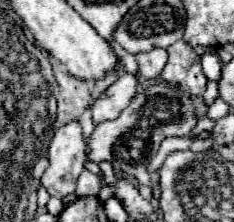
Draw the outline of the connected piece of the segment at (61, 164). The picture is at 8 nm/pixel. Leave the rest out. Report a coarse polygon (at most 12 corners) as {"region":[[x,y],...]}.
{"region":[[80,122],[56,130],[40,180],[50,196],[74,192],[84,170]]}

